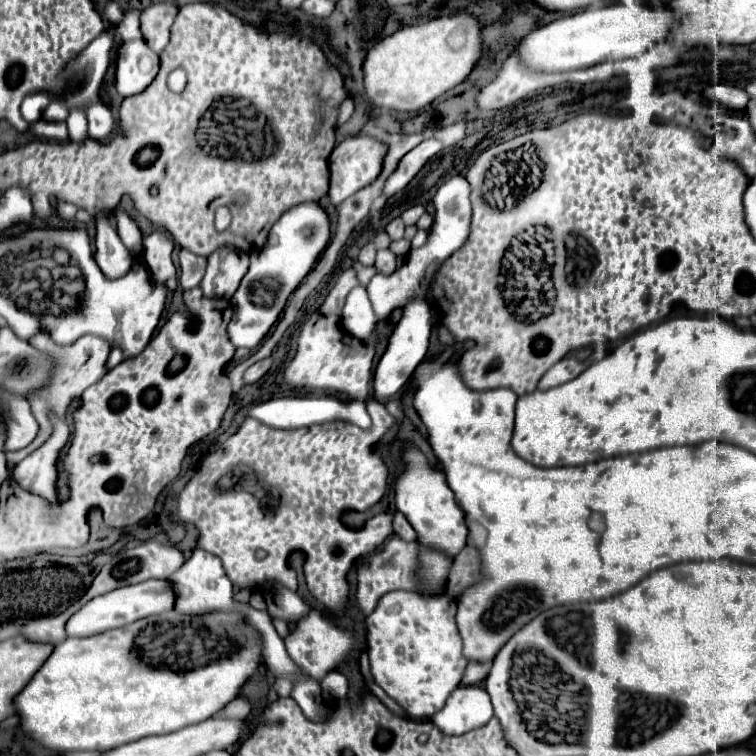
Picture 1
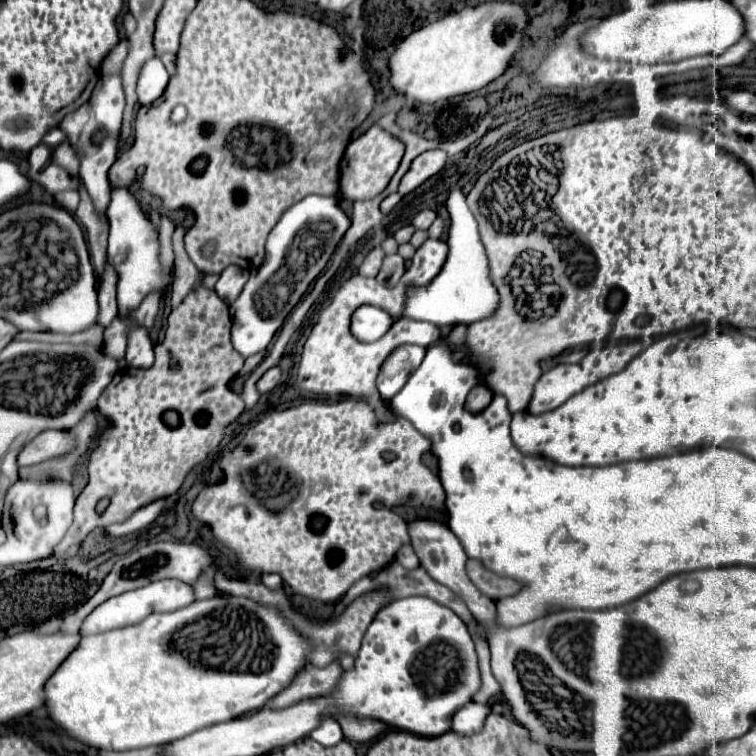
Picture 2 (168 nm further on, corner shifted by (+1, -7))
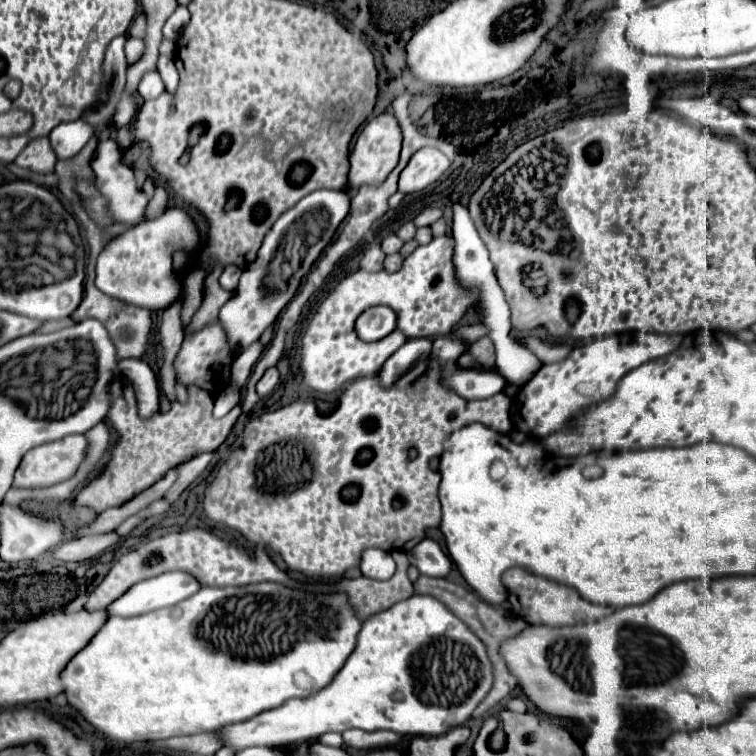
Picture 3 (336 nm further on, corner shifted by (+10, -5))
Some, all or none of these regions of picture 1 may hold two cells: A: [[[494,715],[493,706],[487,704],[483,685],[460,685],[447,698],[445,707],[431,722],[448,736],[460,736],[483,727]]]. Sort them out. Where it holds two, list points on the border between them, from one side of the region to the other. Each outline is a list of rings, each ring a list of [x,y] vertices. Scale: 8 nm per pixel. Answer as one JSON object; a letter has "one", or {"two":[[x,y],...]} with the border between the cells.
{"A":"one"}

